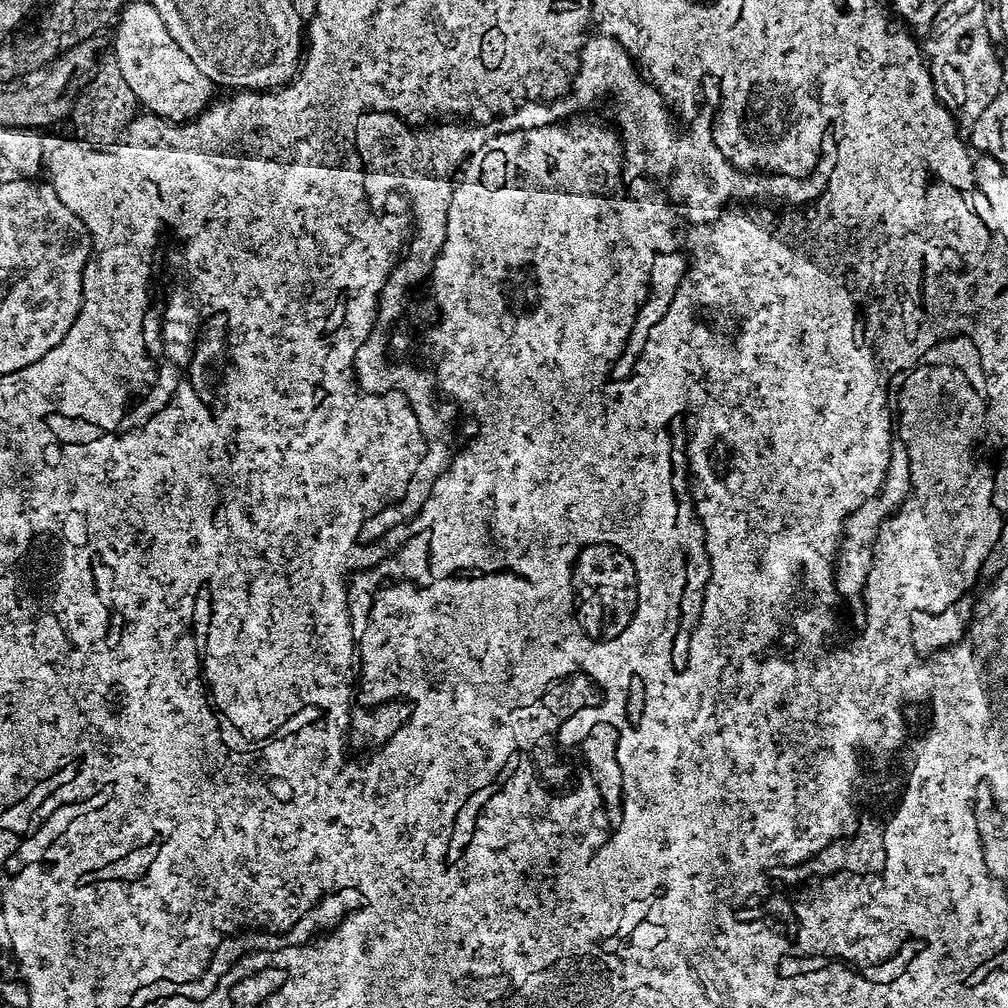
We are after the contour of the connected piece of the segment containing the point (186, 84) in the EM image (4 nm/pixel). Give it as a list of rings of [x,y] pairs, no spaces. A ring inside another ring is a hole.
[[[147,2],[129,3],[115,21],[116,37],[112,40],[112,52],[126,86],[134,90],[134,98],[141,109],[151,115],[179,126],[195,120],[213,103],[214,85],[190,58],[170,38],[170,32]]]

